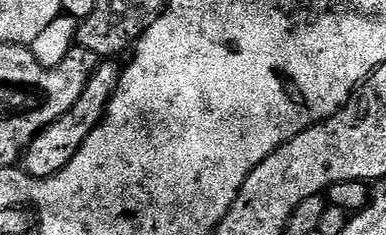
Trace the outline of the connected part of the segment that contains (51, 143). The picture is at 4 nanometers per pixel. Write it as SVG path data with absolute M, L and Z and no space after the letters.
M114 58L103 59L99 63L94 77L88 82L84 94L80 94L80 102L76 102L76 106L72 106L72 110L68 110L68 114L56 118L56 122L49 124L26 147L24 165L26 164L26 172L30 178L38 182L45 182L53 178L60 170L64 170L64 166L68 166L68 162L72 162L72 158L76 158L80 146L84 146L88 134L92 134L92 130L96 130L96 126L106 115L106 107L115 99L114 91L117 90L118 83L121 80L123 83L124 68L123 65L121 68L118 63L119 61Z

